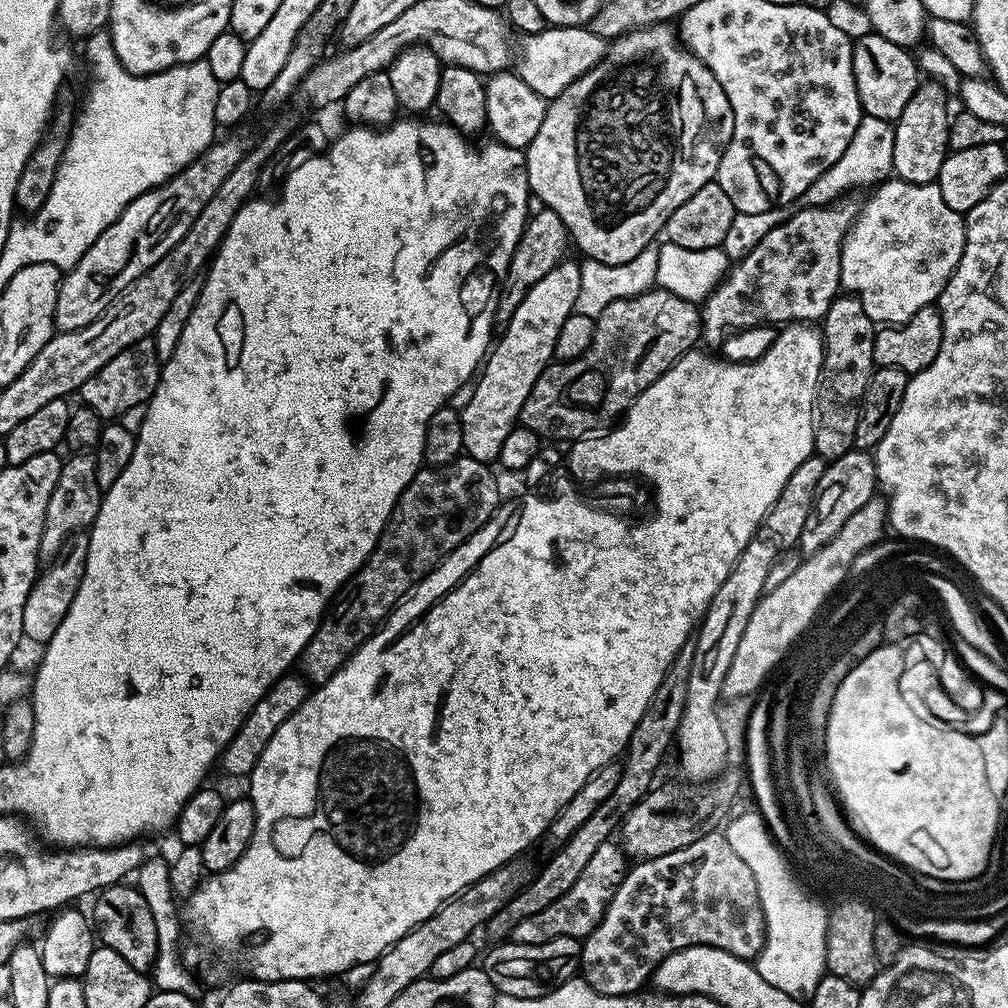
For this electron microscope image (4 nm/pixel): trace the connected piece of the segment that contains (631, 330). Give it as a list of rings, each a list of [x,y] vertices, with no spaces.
[[[656,286],[651,290],[642,293],[640,296],[622,298],[620,301],[610,303],[602,310],[599,317],[595,319],[596,329],[594,330],[594,338],[590,342],[588,349],[578,358],[573,360],[565,360],[563,362],[553,362],[549,364],[546,370],[542,370],[542,374],[538,378],[538,382],[534,382],[534,390],[530,390],[530,398],[526,398],[526,402],[520,411],[519,423],[523,427],[535,432],[541,438],[547,438],[549,441],[560,442],[556,440],[565,440],[571,442],[581,439],[589,434],[599,433],[601,430],[607,430],[617,423],[623,417],[625,411],[632,407],[632,402],[637,400],[646,389],[652,385],[658,377],[666,371],[670,365],[676,360],[681,360],[688,352],[693,351],[701,343],[700,335],[700,313],[701,309],[695,304],[691,304],[686,298],[678,298],[678,294],[670,294],[665,288]]]

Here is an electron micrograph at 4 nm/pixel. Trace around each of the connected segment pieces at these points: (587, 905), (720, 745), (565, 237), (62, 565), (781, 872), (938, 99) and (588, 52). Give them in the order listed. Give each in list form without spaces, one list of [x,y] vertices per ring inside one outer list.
[[[609,842],[598,846],[598,850],[594,850],[594,854],[591,855],[590,862],[586,862],[586,866],[583,867],[578,882],[574,882],[574,886],[570,886],[570,890],[566,890],[566,894],[562,894],[562,898],[558,898],[558,902],[546,906],[546,910],[541,910],[538,914],[526,918],[526,922],[518,922],[518,926],[514,926],[510,937],[511,943],[541,944],[550,942],[559,936],[583,938],[591,934],[606,914],[606,910],[622,882],[626,871],[624,860],[626,861],[626,853],[619,843]]]
[[[813,454],[806,458],[806,462],[802,462],[802,466],[798,466],[798,470],[794,470],[794,474],[790,474],[790,478],[786,478],[786,486],[782,486],[778,502],[774,502],[755,536],[750,538],[746,550],[742,550],[730,578],[718,586],[718,594],[714,594],[698,625],[694,636],[694,663],[690,666],[690,683],[686,685],[686,710],[682,710],[682,722],[674,741],[675,751],[680,751],[680,772],[686,779],[696,780],[692,782],[711,782],[725,771],[728,736],[716,713],[716,703],[722,700],[726,670],[730,670],[730,662],[734,662],[734,653],[738,650],[738,642],[742,642],[750,614],[754,614],[754,606],[764,595],[763,587],[770,566],[774,565],[774,560],[783,551],[795,549],[799,545],[802,528],[811,512],[825,467],[825,460]]]
[[[545,207],[540,213],[529,215],[522,238],[508,263],[504,283],[500,286],[500,297],[496,303],[497,325],[503,326],[510,322],[514,310],[518,310],[518,302],[522,302],[526,294],[530,294],[530,286],[534,286],[538,278],[546,278],[550,270],[558,267],[567,248],[570,248],[568,227],[564,225],[558,213]]]
[[[75,532],[66,538],[60,547],[60,553],[43,569],[42,574],[37,575],[36,585],[30,590],[30,598],[26,598],[26,610],[22,617],[25,641],[33,640],[37,646],[43,646],[50,638],[54,638],[54,630],[62,626],[62,618],[66,618],[70,602],[74,602],[74,594],[78,594],[78,586],[82,586],[87,557],[88,532]]]
[[[759,811],[740,812],[732,821],[730,820],[727,821],[728,828],[726,824],[728,841],[731,848],[737,852],[738,858],[742,858],[742,862],[746,862],[746,866],[750,866],[750,870],[754,874],[754,882],[758,886],[758,898],[762,902],[764,945],[754,961],[758,974],[762,974],[762,978],[766,978],[766,982],[770,982],[770,986],[778,986],[778,990],[782,990],[782,994],[790,994],[801,1002],[811,1001],[814,990],[818,990],[818,982],[822,982],[822,978],[828,972],[828,963],[826,962],[828,912],[819,909],[819,899],[811,899],[796,885],[796,880],[792,877],[793,869],[779,844],[773,840],[772,833],[769,832],[764,817]]]
[[[924,82],[916,89],[914,98],[906,102],[906,110],[894,121],[895,179],[911,184],[934,184],[939,181],[942,162],[949,154],[950,113],[946,93],[936,82]]]
[[[546,26],[540,31],[537,36],[524,36],[522,42],[524,45],[519,45],[518,48],[518,74],[522,78],[522,82],[526,82],[526,86],[530,86],[530,90],[534,90],[534,94],[538,94],[543,98],[543,100],[547,100],[551,102],[554,97],[558,94],[562,94],[562,90],[566,90],[566,86],[570,86],[577,78],[579,78],[582,74],[586,74],[597,62],[604,57],[604,53],[606,51],[606,42],[599,36],[598,34],[594,34],[591,30],[591,27],[581,26],[579,28],[575,28],[574,26],[566,26],[565,28],[558,28],[555,26]]]

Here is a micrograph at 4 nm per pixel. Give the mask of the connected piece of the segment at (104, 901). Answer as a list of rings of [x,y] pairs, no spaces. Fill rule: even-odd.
[[[128,882],[111,884],[110,887],[95,893],[92,902],[90,919],[99,943],[114,950],[114,954],[122,954],[122,958],[126,958],[126,962],[130,962],[134,970],[147,973],[153,967],[158,954],[158,931],[154,914],[139,889],[131,883],[128,885]]]

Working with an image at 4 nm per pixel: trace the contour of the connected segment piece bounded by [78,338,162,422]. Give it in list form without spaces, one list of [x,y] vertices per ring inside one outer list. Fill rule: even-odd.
[[[155,339],[139,340],[134,342],[134,346],[126,346],[126,350],[114,354],[114,358],[110,358],[110,362],[106,362],[106,366],[94,374],[94,378],[86,378],[78,393],[79,399],[84,399],[81,400],[83,407],[94,410],[105,421],[115,421],[126,414],[130,406],[147,404],[160,381],[161,367]]]

